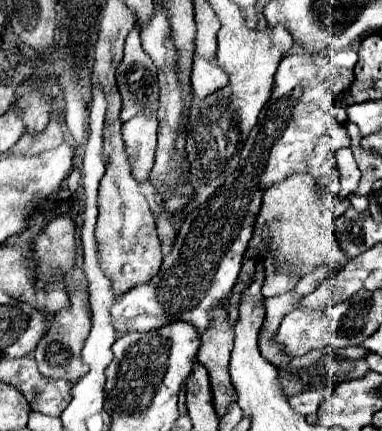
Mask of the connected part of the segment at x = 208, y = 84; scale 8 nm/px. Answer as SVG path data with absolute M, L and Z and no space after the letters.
M194 55L194 65L192 65L192 91L198 99L208 97L210 93L216 93L228 83L228 75L214 63L200 59Z

